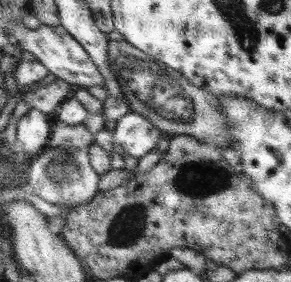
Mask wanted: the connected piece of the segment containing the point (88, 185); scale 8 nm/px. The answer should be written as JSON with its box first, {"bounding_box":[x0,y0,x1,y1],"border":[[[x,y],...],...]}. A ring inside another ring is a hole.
{"bounding_box":[26,145,100,208],"border":[[[64,145],[56,149],[44,150],[30,160],[30,166],[26,167],[27,184],[32,187],[34,193],[44,201],[63,208],[78,208],[92,201],[100,191],[98,174],[94,172],[88,157],[88,148],[68,148]]]}

